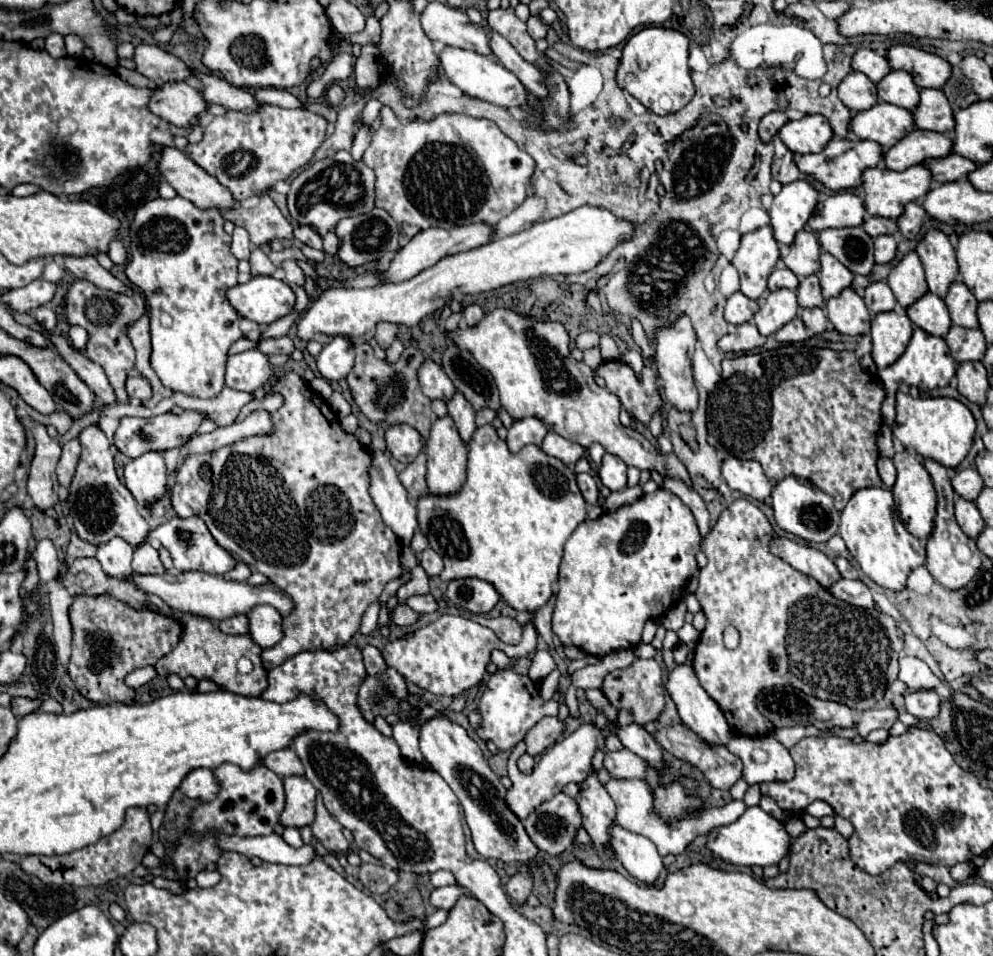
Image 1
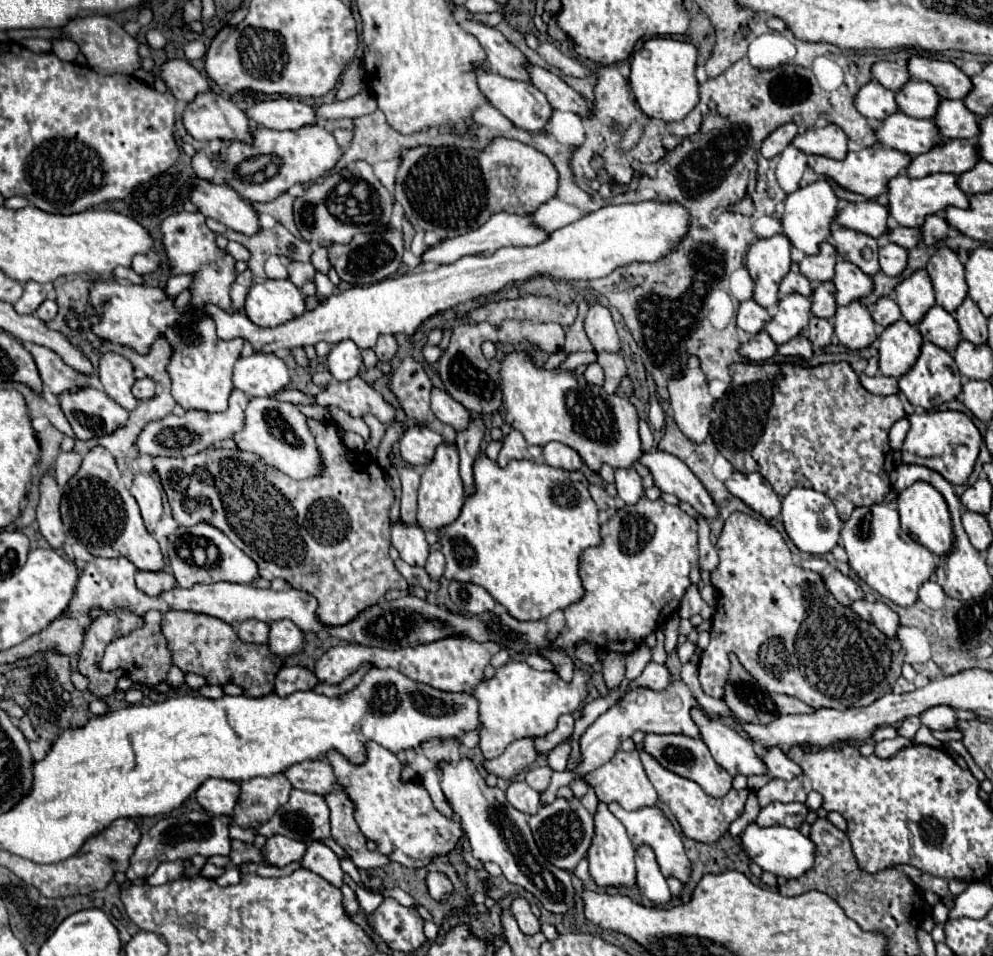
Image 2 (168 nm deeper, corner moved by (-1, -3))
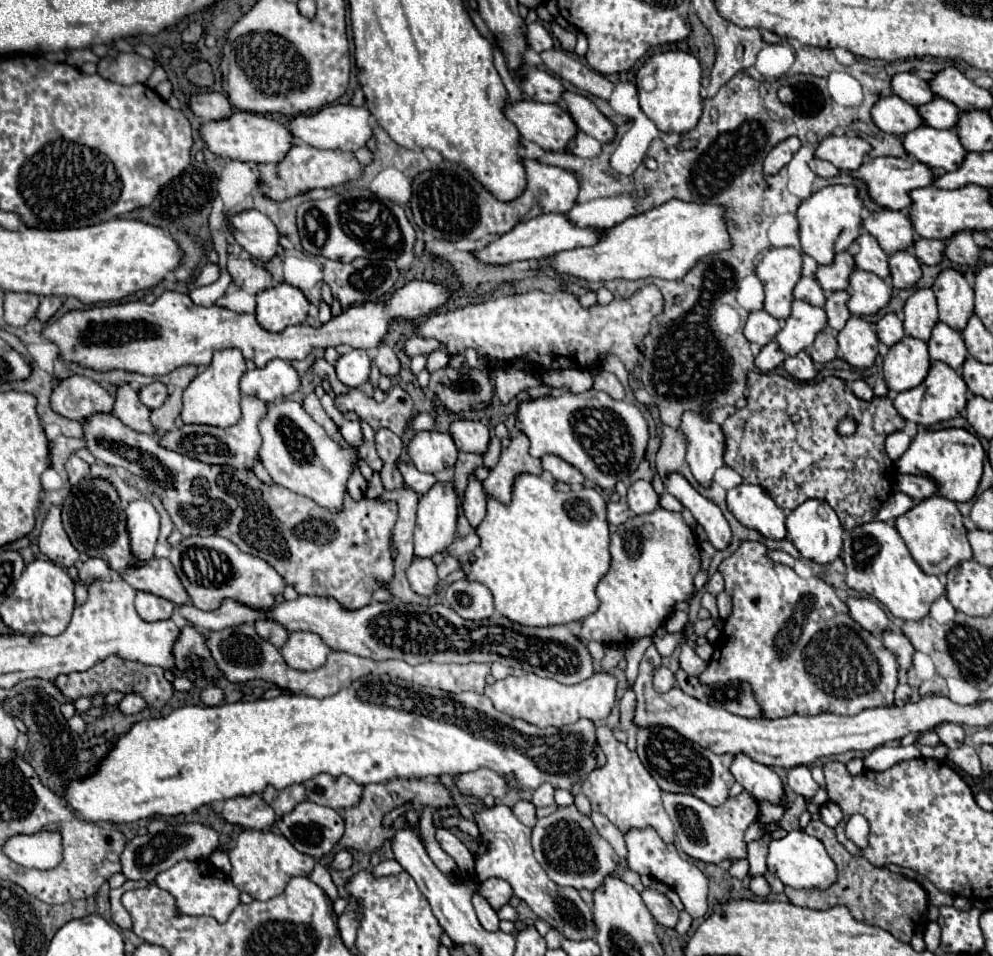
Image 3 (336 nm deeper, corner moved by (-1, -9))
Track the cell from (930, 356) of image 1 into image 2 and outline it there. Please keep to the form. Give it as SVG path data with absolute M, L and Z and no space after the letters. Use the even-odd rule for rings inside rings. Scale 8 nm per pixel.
M930 341L922 343L922 349L920 349L916 363L912 365L912 369L908 373L904 373L898 379L898 383L900 383L900 391L906 395L906 399L912 405L920 405L924 409L932 409L932 407L938 407L940 403L956 399L960 393L960 387L962 387L960 385L960 373L954 365L952 355Z

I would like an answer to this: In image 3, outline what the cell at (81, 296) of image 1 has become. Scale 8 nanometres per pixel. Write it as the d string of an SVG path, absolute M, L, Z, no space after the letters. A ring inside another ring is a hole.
M128 385L118 387L114 415L134 431L156 435L154 425L150 425L150 409L140 403L138 393L132 391Z

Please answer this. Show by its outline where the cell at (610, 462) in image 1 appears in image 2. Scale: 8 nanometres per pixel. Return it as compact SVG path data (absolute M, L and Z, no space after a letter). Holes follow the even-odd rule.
M616 469L614 471L614 483L618 489L618 497L626 505L634 505L644 493L642 479L634 469Z

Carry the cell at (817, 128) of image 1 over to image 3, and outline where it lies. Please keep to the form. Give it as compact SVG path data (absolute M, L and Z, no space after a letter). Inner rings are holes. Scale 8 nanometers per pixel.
M830 135L818 145L816 157L830 161L840 171L856 171L870 151L872 145L862 137Z

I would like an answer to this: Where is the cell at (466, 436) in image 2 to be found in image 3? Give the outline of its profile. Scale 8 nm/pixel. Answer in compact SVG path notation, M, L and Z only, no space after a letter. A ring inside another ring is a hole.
M474 475L470 477L470 483L468 483L468 489L466 489L466 497L464 497L464 513L466 513L466 519L470 521L472 529L476 529L482 519L486 517L486 495L482 491L482 483L474 479Z

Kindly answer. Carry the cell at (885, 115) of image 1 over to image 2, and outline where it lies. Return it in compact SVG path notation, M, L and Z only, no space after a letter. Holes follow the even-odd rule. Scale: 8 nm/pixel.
M898 111L880 123L876 129L876 141L914 157L930 151L942 139L932 119L916 119Z

